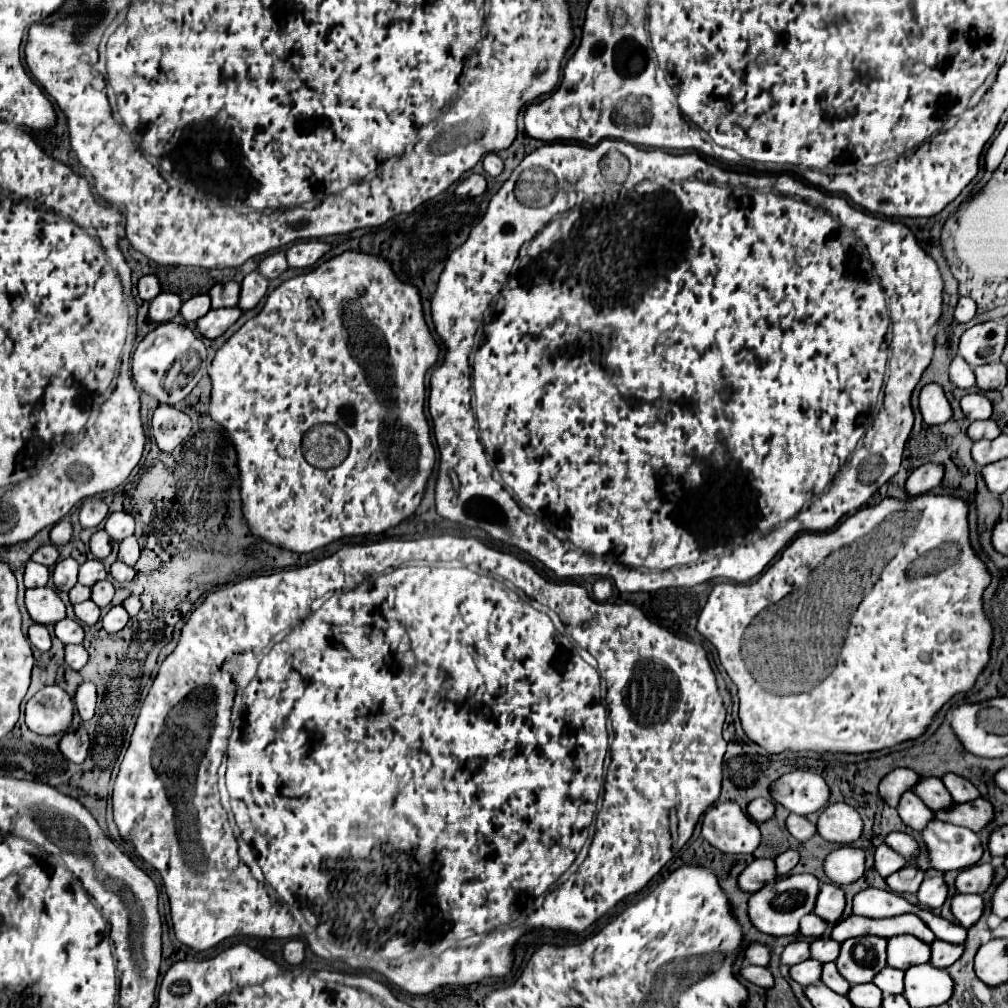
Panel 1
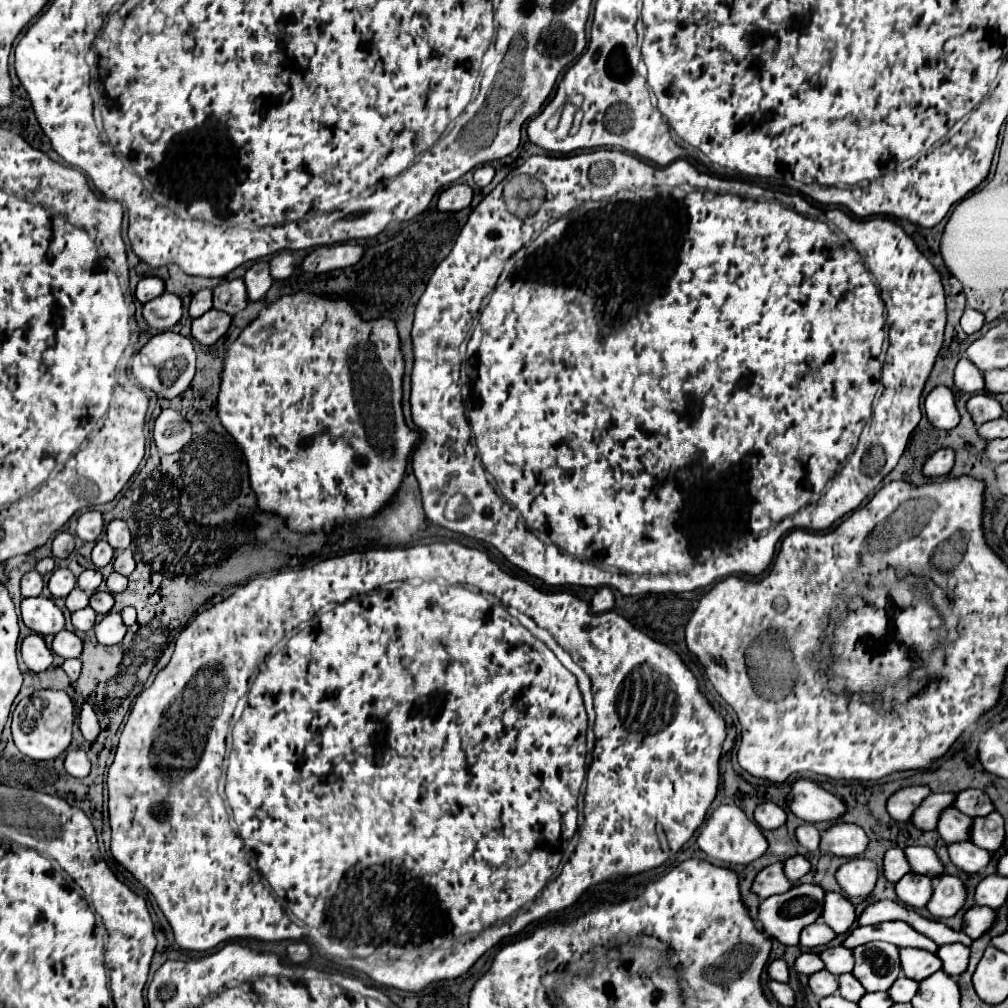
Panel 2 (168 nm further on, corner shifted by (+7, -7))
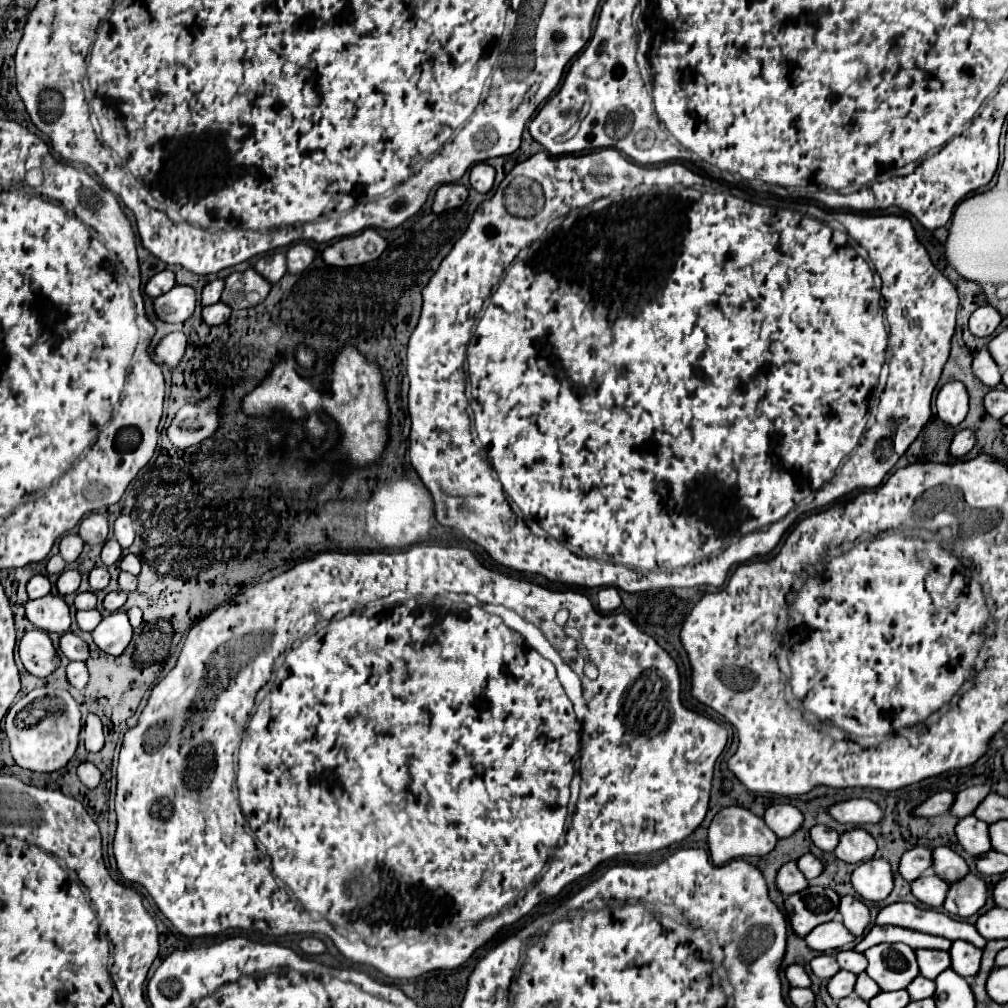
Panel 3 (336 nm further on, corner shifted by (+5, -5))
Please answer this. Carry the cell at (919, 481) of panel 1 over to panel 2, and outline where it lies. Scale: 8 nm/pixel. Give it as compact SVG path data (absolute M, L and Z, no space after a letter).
M938 450L922 466L922 476L924 478L938 478L938 476L948 474L952 470L952 466L954 466L954 450Z

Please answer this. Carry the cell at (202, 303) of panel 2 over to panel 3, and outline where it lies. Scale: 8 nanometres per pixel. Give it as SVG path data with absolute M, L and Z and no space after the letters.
M214 280L210 284L204 286L202 290L202 306L210 306L210 304L216 304L222 296L222 290L224 290L224 280Z

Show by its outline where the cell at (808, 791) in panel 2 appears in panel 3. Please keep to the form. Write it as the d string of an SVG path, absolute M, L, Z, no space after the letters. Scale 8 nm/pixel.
M866 798L836 804L830 808L830 814L842 824L848 824L848 822L850 824L878 824L884 816L880 806Z

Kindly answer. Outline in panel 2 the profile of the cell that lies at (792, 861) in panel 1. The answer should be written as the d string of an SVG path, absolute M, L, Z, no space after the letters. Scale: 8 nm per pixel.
M796 854L784 862L784 874L792 882L798 882L808 870L810 870L810 862L802 854Z

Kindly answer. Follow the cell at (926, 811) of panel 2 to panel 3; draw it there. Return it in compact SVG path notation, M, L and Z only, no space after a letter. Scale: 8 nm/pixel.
M982 784L982 786L970 786L962 792L956 794L956 800L954 800L954 806L950 808L950 814L958 816L958 818L966 818L970 814L974 814L974 810L978 808L980 800L990 794L990 786L988 784Z

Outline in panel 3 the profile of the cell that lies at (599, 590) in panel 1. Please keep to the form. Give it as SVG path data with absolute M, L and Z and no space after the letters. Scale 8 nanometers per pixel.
M612 586L603 587L600 592L598 592L598 608L602 612L614 612L622 600L620 600L620 594L618 590Z

